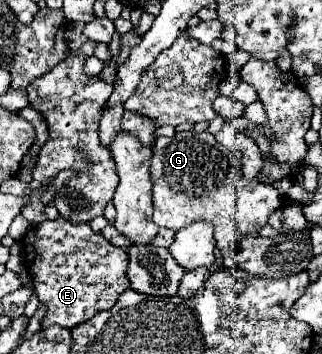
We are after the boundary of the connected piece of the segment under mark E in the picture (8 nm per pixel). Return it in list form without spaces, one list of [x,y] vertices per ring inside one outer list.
[[[59,217],[55,221],[43,221],[27,231],[21,241],[25,255],[25,269],[29,269],[35,293],[47,307],[41,327],[51,325],[73,329],[79,323],[89,321],[99,311],[111,309],[119,295],[129,287],[125,275],[127,249],[109,245],[101,233],[95,233],[87,223],[73,225]]]

